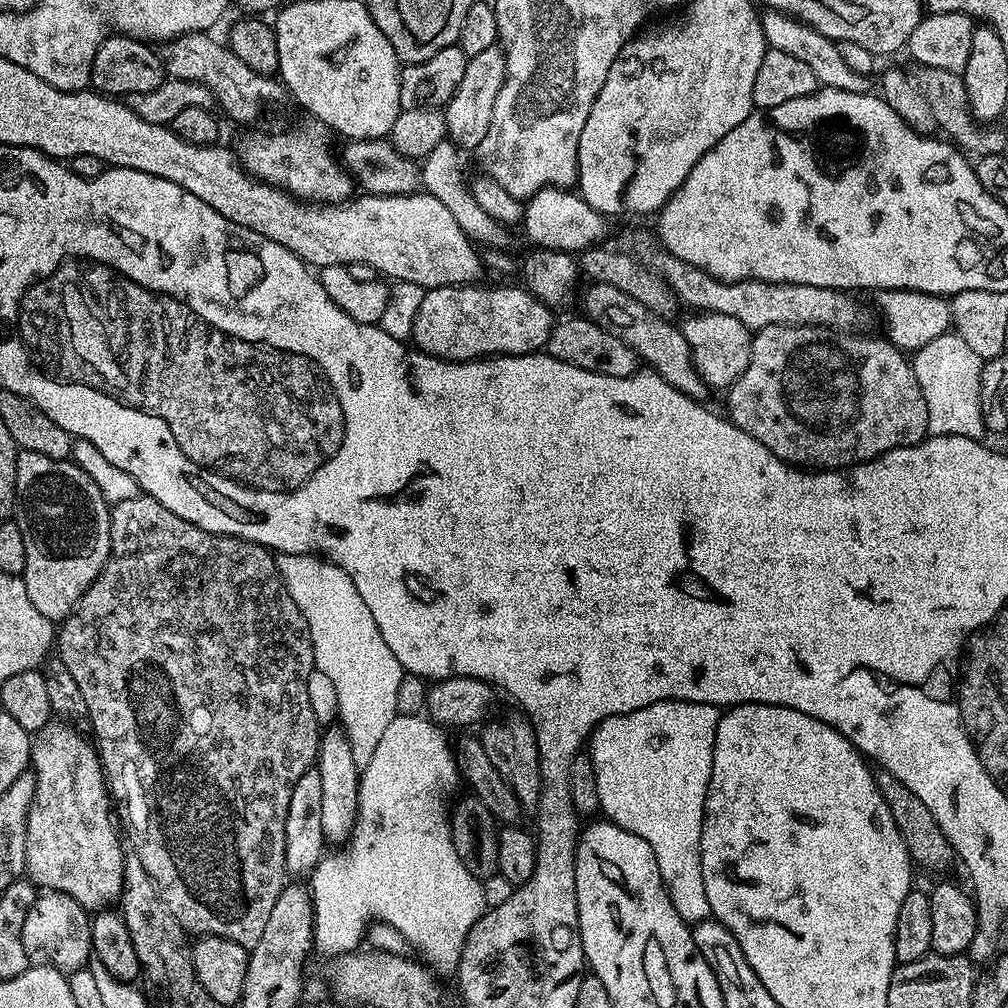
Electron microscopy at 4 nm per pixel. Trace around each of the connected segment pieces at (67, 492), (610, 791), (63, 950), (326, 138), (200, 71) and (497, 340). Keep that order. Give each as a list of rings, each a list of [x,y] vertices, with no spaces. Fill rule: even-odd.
[[[21,451],[16,457],[18,462],[18,490],[16,491],[16,515],[14,517],[22,530],[22,542],[26,542],[26,566],[22,573],[22,579],[26,586],[26,594],[30,594],[30,602],[34,602],[38,612],[53,622],[63,622],[76,611],[77,604],[84,597],[88,588],[98,578],[100,571],[104,569],[104,563],[108,561],[108,555],[112,549],[112,539],[110,538],[110,522],[112,513],[110,503],[103,497],[102,490],[95,485],[94,478],[90,478],[82,468],[71,459],[55,460],[46,458],[46,454],[34,454],[33,452]]]
[[[659,700],[642,710],[634,710],[630,714],[611,716],[597,726],[596,731],[590,737],[590,755],[594,766],[594,778],[598,786],[598,798],[600,799],[600,812],[611,823],[618,825],[622,830],[630,830],[630,834],[638,834],[654,850],[654,858],[658,858],[658,870],[664,879],[664,885],[668,887],[670,898],[674,902],[674,910],[689,926],[700,924],[712,916],[710,902],[706,902],[706,882],[702,882],[702,862],[700,861],[700,839],[702,838],[702,822],[704,821],[704,803],[708,797],[710,786],[710,774],[714,766],[714,742],[718,734],[718,722],[722,712],[714,704],[695,704],[685,700]]]
[[[49,891],[39,895],[35,905],[28,911],[26,923],[22,930],[23,945],[28,956],[36,962],[46,963],[49,967],[59,968],[63,972],[71,972],[85,967],[92,951],[92,926],[89,911],[82,907],[76,899],[62,892]]]
[[[308,118],[305,121],[305,124],[300,124],[297,128],[284,128],[281,132],[245,131],[248,133],[241,138],[240,148],[238,147],[238,159],[244,165],[245,172],[266,184],[273,184],[275,188],[283,188],[291,196],[309,202],[338,204],[342,200],[349,199],[353,195],[354,181],[352,175],[344,167],[341,157],[337,153],[336,156],[332,153],[333,133],[321,120]]]
[[[188,32],[184,36],[175,36],[159,49],[158,55],[164,61],[165,73],[171,79],[194,80],[211,89],[218,104],[220,100],[221,106],[234,119],[248,124],[244,126],[255,125],[252,123],[259,118],[263,108],[285,99],[286,89],[279,79],[250,70],[250,66],[246,66],[246,62],[242,62],[242,58],[238,58],[227,43],[220,41],[219,44],[208,32]]]
[[[453,284],[446,288],[430,288],[427,289],[422,298],[422,306],[418,306],[418,314],[414,318],[414,326],[412,327],[411,343],[415,345],[419,351],[424,352],[428,356],[436,356],[439,360],[478,360],[489,356],[521,356],[522,354],[530,354],[531,352],[539,352],[545,347],[552,333],[554,323],[553,309],[543,304],[537,296],[532,295],[527,287],[520,288],[480,288],[476,284]]]

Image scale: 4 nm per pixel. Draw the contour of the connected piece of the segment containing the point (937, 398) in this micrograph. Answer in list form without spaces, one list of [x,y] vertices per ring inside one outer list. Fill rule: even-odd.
[[[948,331],[934,342],[926,342],[911,357],[914,378],[918,378],[918,386],[922,390],[922,398],[926,398],[926,414],[928,415],[928,436],[961,436],[971,440],[980,440],[985,435],[982,422],[982,406],[980,405],[980,379],[982,378],[982,361],[961,336],[955,331]]]

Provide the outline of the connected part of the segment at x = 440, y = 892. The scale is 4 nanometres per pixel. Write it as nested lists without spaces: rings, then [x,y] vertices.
[[[397,714],[394,722],[390,722],[390,727],[386,729],[378,746],[374,750],[374,758],[370,758],[370,762],[360,773],[360,793],[358,794],[358,814],[356,815],[356,825],[352,831],[352,835],[346,841],[348,852],[336,852],[325,855],[320,863],[312,869],[310,873],[310,895],[312,898],[312,934],[314,944],[317,949],[321,948],[324,952],[329,952],[329,957],[336,957],[339,954],[350,952],[361,947],[360,939],[364,936],[364,931],[368,928],[371,920],[385,920],[390,927],[396,932],[401,932],[418,951],[424,952],[423,959],[426,961],[427,967],[432,970],[437,977],[445,978],[457,971],[460,966],[460,952],[464,949],[466,938],[470,934],[470,930],[479,921],[480,917],[486,911],[484,903],[484,886],[481,877],[470,874],[470,870],[466,870],[466,866],[462,866],[462,858],[458,858],[458,850],[454,850],[454,842],[452,841],[452,825],[450,823],[449,813],[444,812],[444,796],[448,796],[456,787],[461,787],[462,777],[460,774],[460,766],[456,763],[456,754],[453,745],[448,744],[445,729],[441,725],[433,722],[427,715],[421,716],[404,716]]]

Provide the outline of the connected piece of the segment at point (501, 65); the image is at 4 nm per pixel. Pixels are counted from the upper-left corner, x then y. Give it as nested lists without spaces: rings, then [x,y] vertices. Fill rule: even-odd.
[[[503,47],[481,50],[479,54],[468,57],[466,74],[462,74],[462,82],[458,82],[458,90],[454,90],[454,94],[443,109],[449,141],[464,150],[479,149],[482,138],[486,138],[486,130],[490,130],[490,118],[494,118],[494,102],[498,98],[498,90],[502,90],[502,82],[505,78],[506,58]]]

